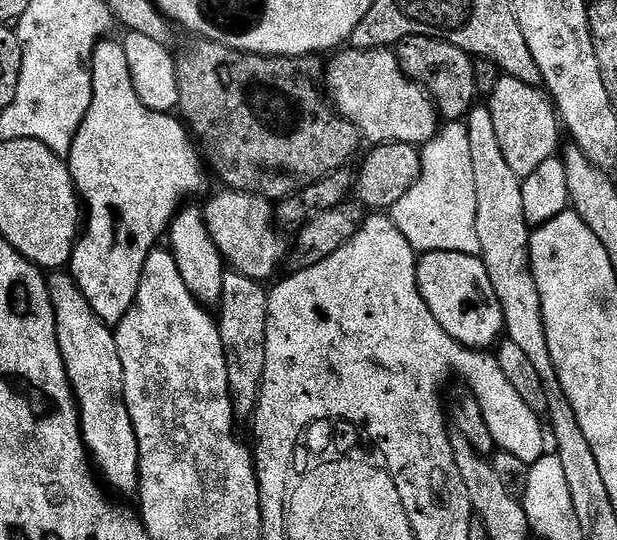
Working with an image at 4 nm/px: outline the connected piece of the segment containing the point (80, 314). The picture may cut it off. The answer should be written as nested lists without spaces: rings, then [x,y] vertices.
[[[52,271],[47,276],[47,289],[53,302],[61,358],[75,392],[75,401],[79,403],[79,425],[85,446],[108,489],[134,493],[139,487],[139,447],[123,393],[123,367],[114,331],[97,318],[70,271]]]

